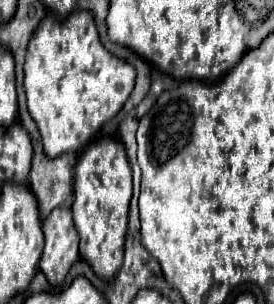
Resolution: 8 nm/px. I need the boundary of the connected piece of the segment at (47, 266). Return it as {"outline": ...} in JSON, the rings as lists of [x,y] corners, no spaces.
{"outline":[[[67,206],[55,208],[55,212],[43,222],[43,234],[45,248],[39,268],[51,284],[57,284],[79,258],[79,236],[73,228],[71,210]]]}

